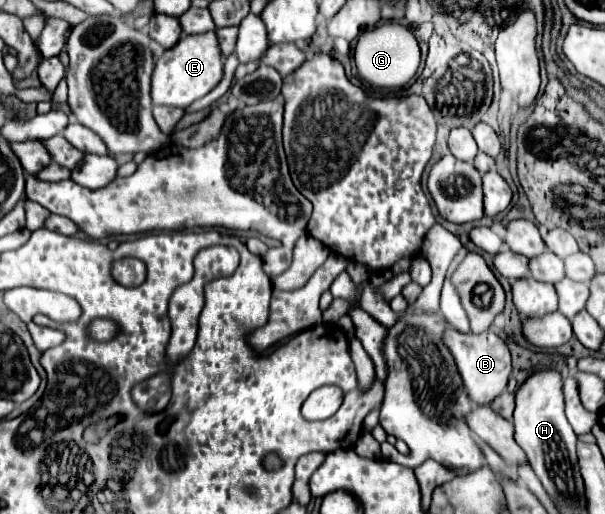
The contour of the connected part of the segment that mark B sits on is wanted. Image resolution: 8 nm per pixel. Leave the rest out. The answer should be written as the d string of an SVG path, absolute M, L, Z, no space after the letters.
M448 325L442 335L442 341L448 347L448 351L452 353L454 361L458 365L458 371L464 379L466 391L474 403L490 403L494 397L498 397L506 389L506 383L508 383L508 377L512 371L512 363L510 363L510 351L500 335L496 335L494 331L484 331L480 335L474 335L474 333L464 335Z

